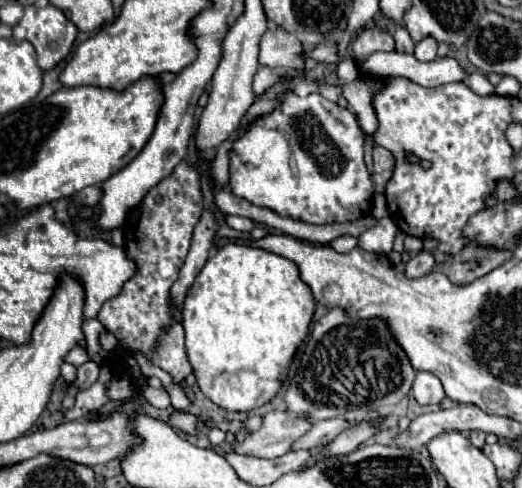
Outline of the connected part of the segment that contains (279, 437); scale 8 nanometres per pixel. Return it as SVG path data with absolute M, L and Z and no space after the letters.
M274 410L264 416L262 428L250 432L244 442L236 442L234 450L258 458L278 458L286 454L312 424L314 420L308 416L290 416L288 410Z

